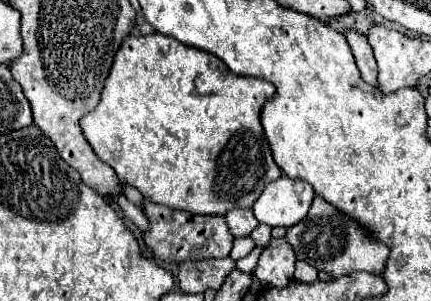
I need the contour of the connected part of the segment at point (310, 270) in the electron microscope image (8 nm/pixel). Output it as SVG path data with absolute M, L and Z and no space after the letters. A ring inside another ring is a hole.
M297 261L295 263L295 279L303 281L303 283L311 283L317 279L317 269L307 265L305 261Z

